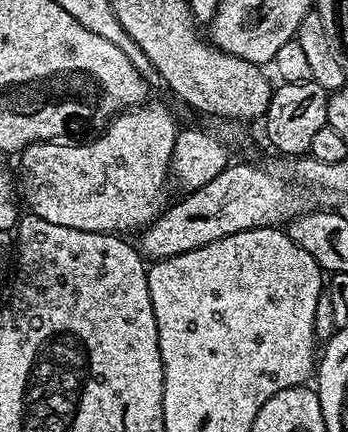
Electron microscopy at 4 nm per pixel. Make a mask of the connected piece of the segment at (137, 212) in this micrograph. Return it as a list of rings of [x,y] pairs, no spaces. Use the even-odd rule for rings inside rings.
[[[151,100],[116,114],[98,136],[80,141],[83,142],[80,146],[63,146],[67,144],[62,141],[34,142],[18,155],[17,178],[21,183],[22,197],[23,194],[27,197],[26,209],[41,220],[49,220],[49,224],[65,224],[65,228],[81,228],[85,232],[119,234],[127,232],[123,230],[142,231],[168,205],[167,182],[176,133],[174,116]]]

